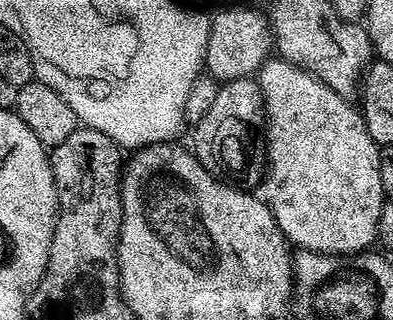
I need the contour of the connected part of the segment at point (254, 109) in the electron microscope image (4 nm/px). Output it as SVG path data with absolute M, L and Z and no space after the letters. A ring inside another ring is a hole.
M254 78L232 79L220 86L217 98L201 121L194 124L193 154L210 175L232 185L258 184L265 170L265 116L263 97Z

